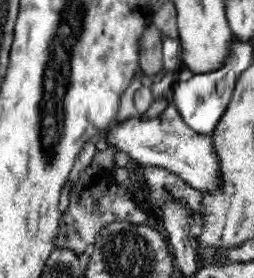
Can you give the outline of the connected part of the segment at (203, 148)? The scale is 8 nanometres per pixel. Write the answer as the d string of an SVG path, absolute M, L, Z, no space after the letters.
M169 103L157 117L145 121L137 115L119 126L107 139L108 144L117 146L117 151L127 152L146 167L167 169L178 175L191 188L199 191L214 190L218 184L218 161L212 148L209 134L195 133L181 117L177 106Z

